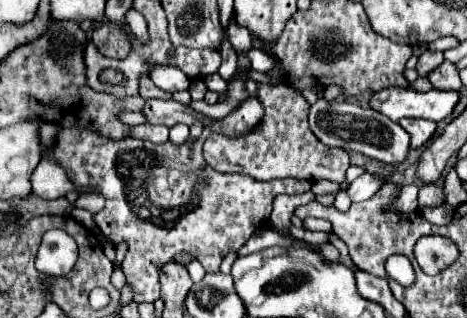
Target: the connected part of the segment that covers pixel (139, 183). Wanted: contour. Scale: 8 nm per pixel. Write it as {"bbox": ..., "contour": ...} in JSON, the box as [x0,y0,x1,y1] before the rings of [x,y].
{"bbox":[52,98,310,302],"contour":[[[248,98],[242,102],[230,116],[218,120],[216,126],[208,126],[202,131],[202,136],[190,148],[190,140],[180,148],[172,142],[166,144],[152,144],[138,138],[126,140],[110,140],[92,132],[82,134],[80,128],[60,128],[58,126],[58,140],[54,144],[52,156],[62,164],[68,178],[72,180],[76,190],[92,188],[106,198],[106,206],[94,214],[94,222],[100,232],[110,238],[114,244],[122,240],[128,244],[126,256],[122,260],[122,272],[126,276],[126,284],[134,292],[134,302],[156,302],[160,296],[160,268],[168,262],[174,262],[178,252],[186,252],[194,256],[206,272],[218,272],[222,258],[228,252],[240,250],[246,240],[266,224],[272,212],[272,200],[276,194],[302,194],[310,190],[310,182],[302,182],[298,178],[284,178],[284,180],[268,180],[256,182],[254,178],[242,174],[222,174],[210,168],[202,156],[202,144],[212,132],[227,130],[229,137],[239,136],[254,129],[264,118],[264,108],[258,98]]]}

